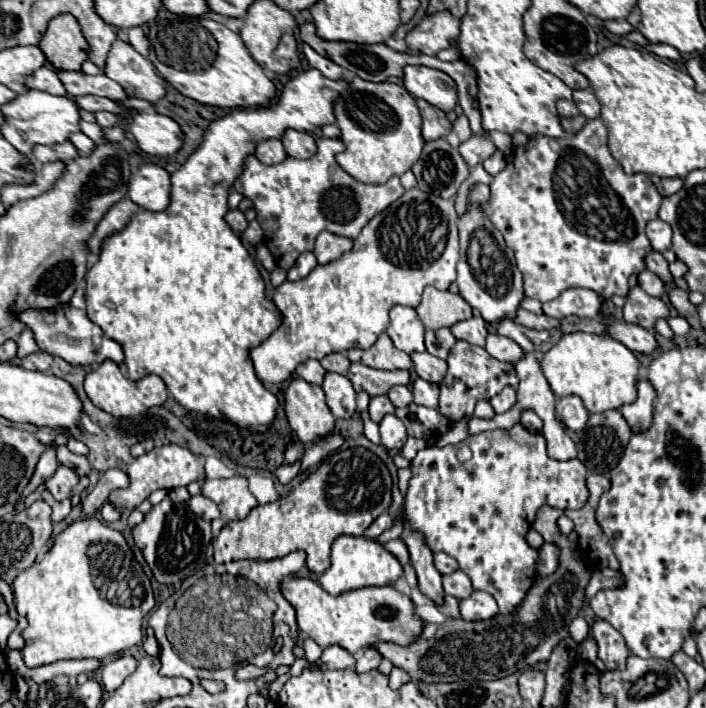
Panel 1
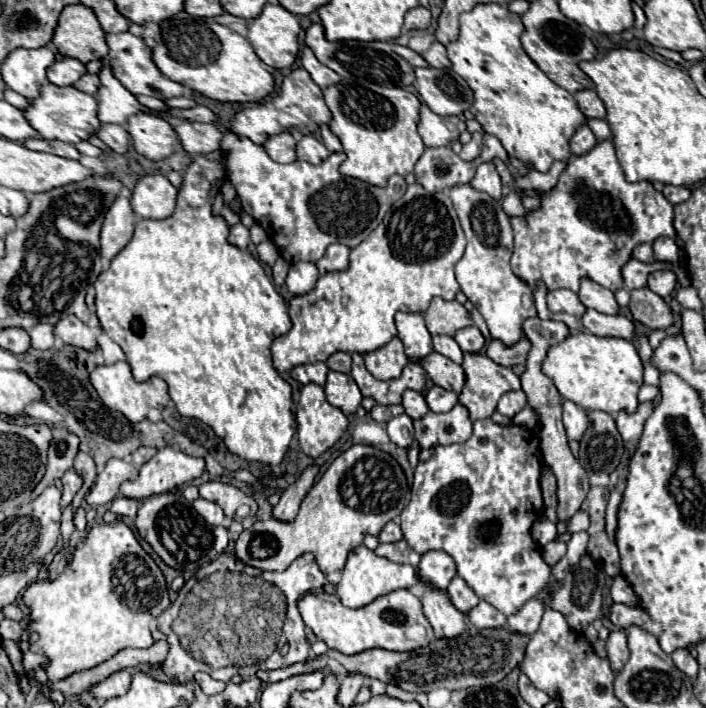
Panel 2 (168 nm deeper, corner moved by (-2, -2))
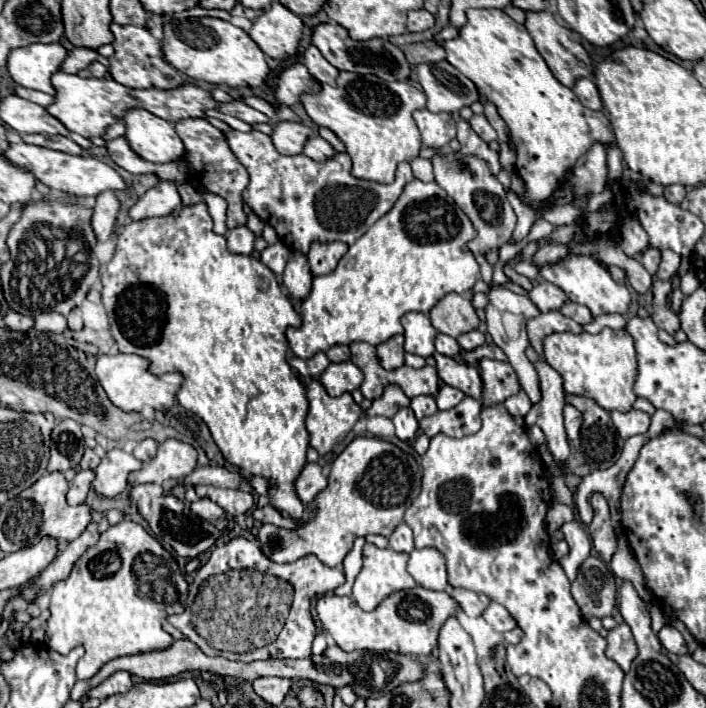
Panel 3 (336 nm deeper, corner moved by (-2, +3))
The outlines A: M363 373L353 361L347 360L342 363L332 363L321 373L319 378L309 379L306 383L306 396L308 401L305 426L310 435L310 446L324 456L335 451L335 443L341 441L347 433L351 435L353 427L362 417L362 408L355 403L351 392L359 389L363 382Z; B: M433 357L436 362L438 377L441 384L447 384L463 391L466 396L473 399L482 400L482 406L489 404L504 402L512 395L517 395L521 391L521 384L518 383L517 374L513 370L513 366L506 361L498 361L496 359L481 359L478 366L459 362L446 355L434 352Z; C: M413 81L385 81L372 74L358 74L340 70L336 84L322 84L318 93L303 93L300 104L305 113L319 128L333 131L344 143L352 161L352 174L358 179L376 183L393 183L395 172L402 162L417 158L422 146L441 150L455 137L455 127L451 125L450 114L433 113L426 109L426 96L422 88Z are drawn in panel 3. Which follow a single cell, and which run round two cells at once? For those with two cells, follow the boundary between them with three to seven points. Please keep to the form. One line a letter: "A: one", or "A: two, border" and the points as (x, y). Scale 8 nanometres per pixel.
A: two, border (318, 378), (322, 386), (332, 396), (337, 396), (343, 392), (350, 393)
B: two, border (478, 366), (482, 381), (482, 399)
C: two, border (425, 109), (418, 109), (412, 113), (422, 145)

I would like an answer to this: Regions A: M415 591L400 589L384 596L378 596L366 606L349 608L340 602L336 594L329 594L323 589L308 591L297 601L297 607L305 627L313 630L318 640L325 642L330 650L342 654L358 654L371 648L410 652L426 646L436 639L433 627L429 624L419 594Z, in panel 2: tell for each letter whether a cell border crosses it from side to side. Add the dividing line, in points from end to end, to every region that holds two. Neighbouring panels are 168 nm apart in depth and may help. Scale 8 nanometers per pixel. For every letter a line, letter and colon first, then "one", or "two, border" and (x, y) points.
A: one

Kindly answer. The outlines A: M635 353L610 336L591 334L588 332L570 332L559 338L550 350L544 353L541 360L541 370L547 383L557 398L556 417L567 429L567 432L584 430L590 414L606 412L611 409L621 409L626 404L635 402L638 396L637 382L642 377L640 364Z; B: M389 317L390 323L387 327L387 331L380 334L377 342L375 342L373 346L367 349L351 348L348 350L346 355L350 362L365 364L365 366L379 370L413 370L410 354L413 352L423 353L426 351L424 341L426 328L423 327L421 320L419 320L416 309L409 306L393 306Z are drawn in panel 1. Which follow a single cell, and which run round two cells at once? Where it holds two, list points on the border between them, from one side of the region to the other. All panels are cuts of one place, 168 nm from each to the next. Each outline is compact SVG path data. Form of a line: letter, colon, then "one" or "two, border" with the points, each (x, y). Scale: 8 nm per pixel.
A: two, border (557, 399), (571, 394), (576, 395), (590, 413)
B: two, border (386, 332), (392, 343), (409, 355)

